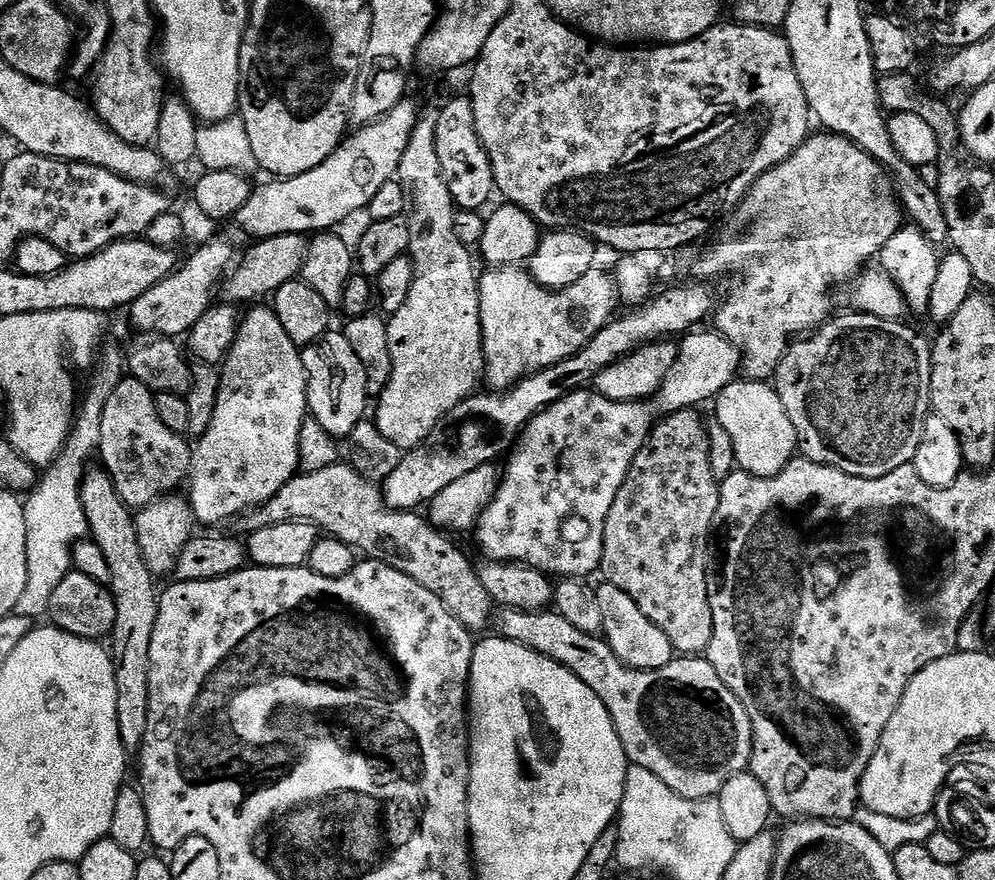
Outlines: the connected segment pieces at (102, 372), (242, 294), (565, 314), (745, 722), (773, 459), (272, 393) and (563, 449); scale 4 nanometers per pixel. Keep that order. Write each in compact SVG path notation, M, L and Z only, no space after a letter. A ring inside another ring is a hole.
M105 343L101 349L98 363L100 364L92 374L90 388L85 396L83 393L82 403L79 405L78 413L73 423L72 435L69 436L64 450L56 456L56 460L43 473L36 487L27 495L25 499L23 518L26 519L26 556L27 556L27 584L23 596L18 600L15 615L30 617L33 620L39 616L45 617L48 613L50 598L54 596L55 590L62 582L62 578L68 576L73 567L71 549L89 535L89 523L86 521L86 512L82 507L81 484L87 472L90 461L99 453L102 436L102 413L106 408L106 403L110 402L110 397L114 390L126 379L126 356L122 351L116 352L112 344Z
M293 232L257 239L253 243L256 245L245 256L243 253L235 267L220 281L219 299L225 304L248 306L253 302L267 301L264 300L267 296L268 299L275 297L276 291L286 286L286 282L297 279L303 273L309 243L307 235L299 236Z
M520 266L487 269L488 273L480 276L480 317L484 335L484 358L486 361L486 384L492 390L507 390L526 376L541 372L544 368L554 366L570 358L586 342L598 334L613 319L617 311L618 293L615 279L602 270L603 267L591 268L574 286L569 288L544 288L532 277L531 271Z
M509 608L499 613L499 635L506 640L513 640L543 656L549 656L566 670L573 672L598 698L602 698L602 706L610 714L614 722L614 730L618 730L618 738L622 742L622 750L628 755L635 767L650 770L650 774L658 774L674 794L691 800L710 800L719 797L722 786L734 778L734 774L749 771L752 763L752 727L750 718L738 702L738 698L728 689L726 682L718 678L718 670L706 658L673 658L669 664L654 670L638 670L626 666L614 654L608 641L600 636L586 634L586 630L578 630L571 622L566 622L555 610L543 612L523 612L517 608Z
M737 378L720 391L714 401L715 423L730 434L734 442L737 465L755 476L773 476L785 468L798 452L798 437L782 398L778 398L775 387L762 380Z
M252 306L243 313L240 329L236 331L236 341L228 351L228 359L224 361L220 372L220 389L218 390L218 402L214 406L214 418L206 430L206 434L195 441L196 449L192 452L192 496L190 495L190 503L192 513L195 514L201 525L224 526L220 524L226 523L227 520L233 519L232 521L235 521L245 512L259 508L261 504L265 504L270 498L274 498L274 494L278 494L278 490L282 490L282 486L286 486L286 482L290 482L290 478L294 478L300 472L298 434L302 434L302 422L309 415L308 375L304 369L301 349L292 341L290 334L286 334L286 329L282 326L282 322L278 322L275 311L271 307L264 307L268 306Z
M581 390L571 392L558 402L549 404L543 412L536 415L524 431L520 433L514 447L507 453L508 465L503 465L500 485L476 523L474 537L476 544L485 552L488 560L502 560L510 564L528 564L531 568L537 568L539 572L547 572L552 578L588 578L591 572L600 572L600 563L604 553L604 531L606 530L606 518L610 514L610 506L614 506L614 498L618 498L618 490L622 490L622 482L626 482L626 474L630 474L630 466L634 466L634 458L642 450L642 446L648 440L654 425L657 423L656 408L652 402L643 400L611 400L601 392L595 390Z

